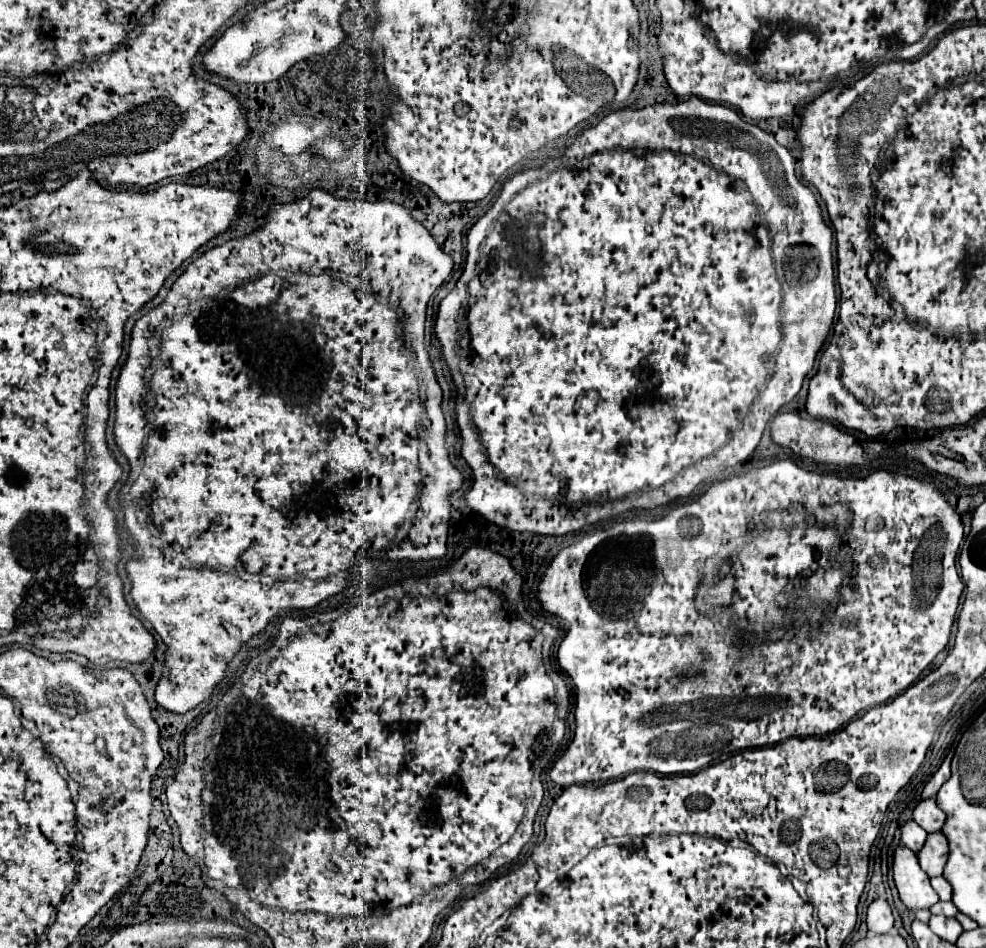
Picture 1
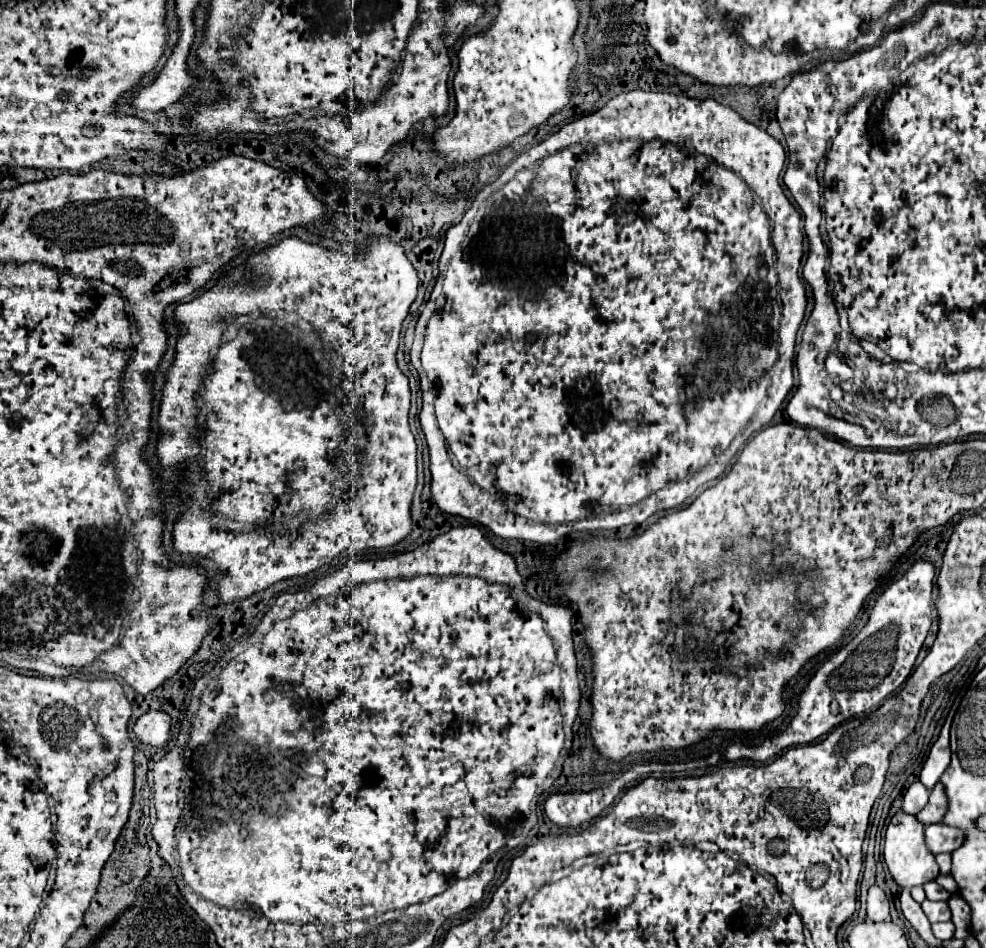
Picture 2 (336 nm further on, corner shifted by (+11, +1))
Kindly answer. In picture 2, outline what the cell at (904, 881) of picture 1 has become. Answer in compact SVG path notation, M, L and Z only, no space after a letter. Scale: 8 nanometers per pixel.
M906 812L894 814L894 818L888 824L886 830L886 844L884 844L884 860L888 864L888 870L898 886L922 886L938 876L938 864L934 860L934 854L928 850L924 840L924 824Z

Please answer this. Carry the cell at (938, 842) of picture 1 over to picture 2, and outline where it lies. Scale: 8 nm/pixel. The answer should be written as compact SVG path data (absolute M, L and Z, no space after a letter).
M942 822L926 826L926 832L924 834L926 834L926 844L932 850L932 854L954 852L966 840L966 834L962 830L958 830L954 826L946 826Z

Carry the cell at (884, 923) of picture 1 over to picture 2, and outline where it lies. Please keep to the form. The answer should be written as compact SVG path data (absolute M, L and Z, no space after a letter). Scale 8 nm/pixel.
M870 886L868 890L868 918L872 922L890 920L890 900L880 886Z

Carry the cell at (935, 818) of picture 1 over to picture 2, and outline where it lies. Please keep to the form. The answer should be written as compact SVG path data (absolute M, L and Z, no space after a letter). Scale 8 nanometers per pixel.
M938 782L938 784L932 788L930 800L928 800L928 804L920 810L918 818L920 818L920 822L924 822L926 826L928 826L928 824L936 824L936 822L942 822L946 810L948 810L948 798L946 798L946 792L944 792L944 784Z

